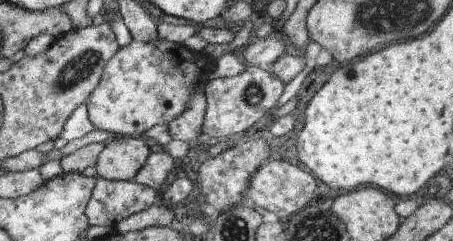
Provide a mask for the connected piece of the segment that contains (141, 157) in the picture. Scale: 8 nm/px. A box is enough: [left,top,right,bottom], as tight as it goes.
[96,136,149,181]

